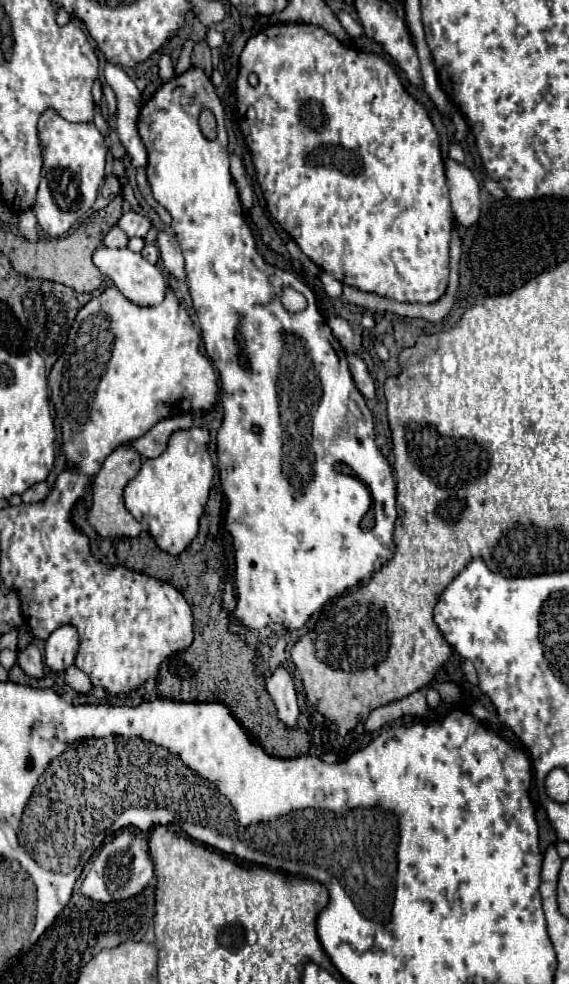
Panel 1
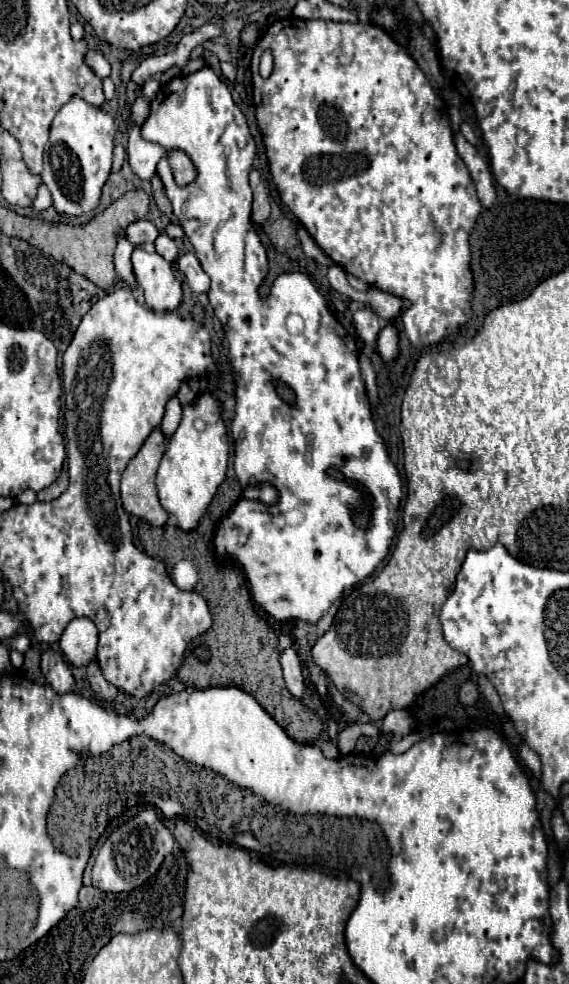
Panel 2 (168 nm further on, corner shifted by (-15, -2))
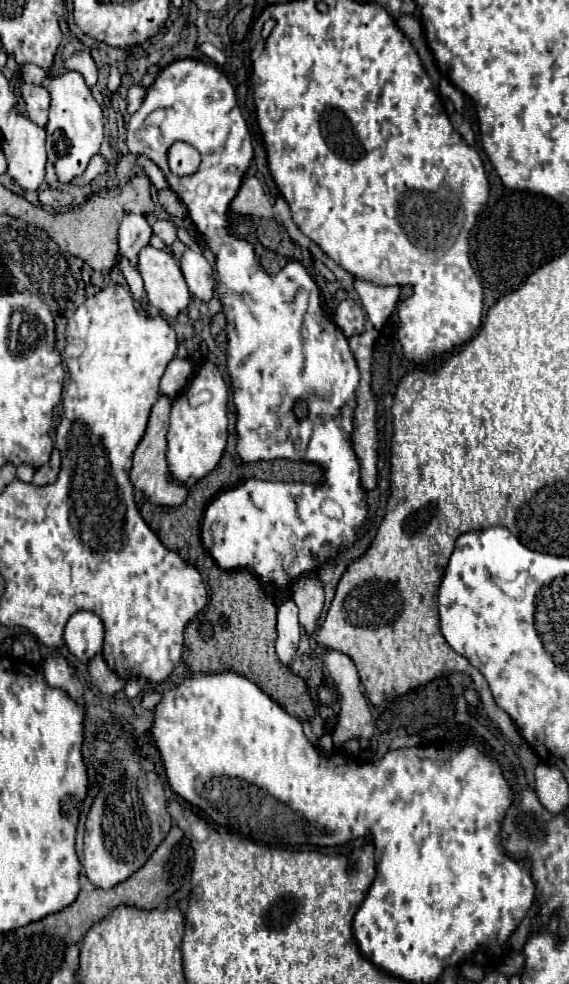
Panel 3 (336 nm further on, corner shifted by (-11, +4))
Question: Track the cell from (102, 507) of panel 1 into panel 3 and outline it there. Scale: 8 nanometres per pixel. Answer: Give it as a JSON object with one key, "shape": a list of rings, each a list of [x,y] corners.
{"shape":[[[160,395],[158,401],[152,407],[150,413],[150,421],[146,427],[146,433],[142,437],[142,441],[138,443],[136,451],[134,451],[134,465],[130,471],[130,479],[134,483],[136,489],[144,491],[152,503],[156,505],[166,505],[166,507],[174,507],[174,505],[182,505],[186,501],[188,495],[188,487],[182,483],[176,483],[168,471],[168,461],[166,461],[166,433],[168,433],[168,417],[170,417],[170,409],[172,409],[172,399],[168,395]]]}

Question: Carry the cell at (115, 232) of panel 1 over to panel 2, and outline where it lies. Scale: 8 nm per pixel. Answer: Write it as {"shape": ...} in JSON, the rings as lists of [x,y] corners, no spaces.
{"shape":[[[120,237],[116,251],[114,251],[114,265],[116,265],[116,273],[120,275],[120,279],[124,279],[128,285],[136,285],[134,273],[132,273],[132,263],[130,263],[130,255],[134,251],[134,243],[128,241],[128,237]]]}

